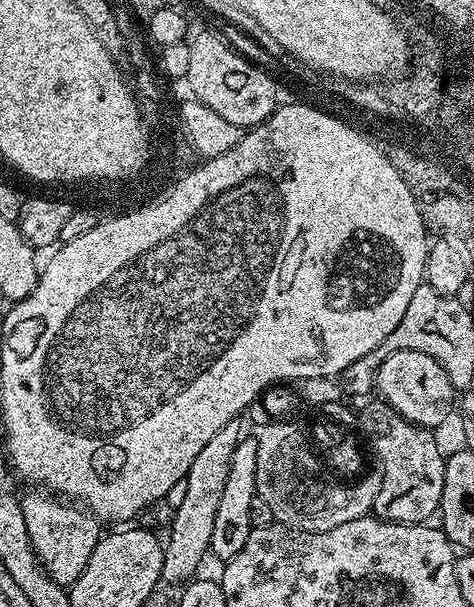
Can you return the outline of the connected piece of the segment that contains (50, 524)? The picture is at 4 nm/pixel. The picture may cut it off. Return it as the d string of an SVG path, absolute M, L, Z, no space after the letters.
M29 488L26 494L20 495L19 501L25 511L27 532L39 565L45 569L47 576L51 576L51 580L55 580L55 584L66 588L73 586L75 580L83 576L83 568L87 568L91 552L95 552L101 542L102 523L80 505L66 504L58 495L41 488Z

